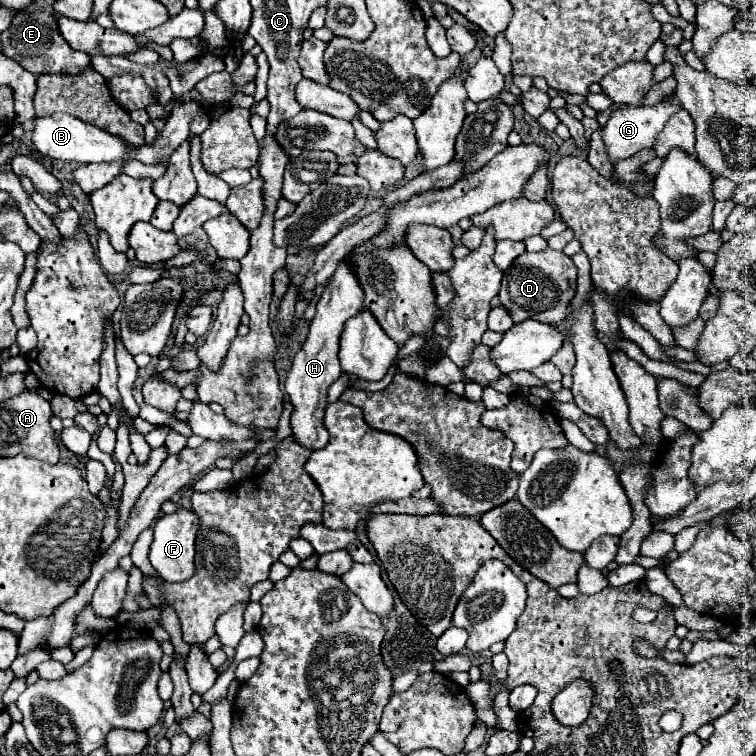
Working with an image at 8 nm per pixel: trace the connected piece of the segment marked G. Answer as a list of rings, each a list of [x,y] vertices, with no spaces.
[[[665,102],[665,104],[655,104],[655,106],[627,106],[627,108],[617,108],[611,118],[607,120],[607,124],[601,130],[601,138],[605,144],[605,152],[611,164],[617,164],[625,158],[631,158],[633,154],[637,154],[643,148],[651,148],[655,142],[655,134],[661,132],[663,124],[669,120],[671,112],[675,112],[679,104]]]

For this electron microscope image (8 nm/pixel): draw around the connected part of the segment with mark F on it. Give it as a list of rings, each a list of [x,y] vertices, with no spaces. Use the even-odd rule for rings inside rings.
[[[177,510],[173,514],[161,516],[155,526],[155,538],[149,550],[149,562],[165,582],[189,580],[195,572],[195,536],[199,530],[199,518],[189,510]]]

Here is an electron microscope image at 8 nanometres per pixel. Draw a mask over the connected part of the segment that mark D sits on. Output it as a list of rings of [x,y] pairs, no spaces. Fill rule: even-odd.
[[[545,248],[541,252],[523,252],[513,260],[513,264],[503,272],[503,282],[499,290],[501,304],[513,314],[513,320],[539,320],[543,324],[559,324],[569,314],[569,302],[575,296],[577,288],[577,268],[569,256],[559,250]],[[549,276],[565,276],[565,294],[555,286],[555,280]]]

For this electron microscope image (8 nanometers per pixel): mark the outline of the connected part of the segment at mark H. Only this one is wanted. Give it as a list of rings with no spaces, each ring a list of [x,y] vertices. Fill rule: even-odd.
[[[341,260],[335,274],[327,280],[327,286],[317,302],[317,314],[311,322],[309,336],[303,348],[295,354],[293,366],[287,372],[285,380],[285,392],[289,394],[289,400],[293,404],[291,432],[295,436],[295,442],[307,450],[319,450],[329,442],[329,432],[323,424],[323,416],[327,408],[327,390],[341,376],[341,366],[337,358],[339,336],[345,320],[357,316],[361,310],[363,310],[363,290],[359,288],[355,276],[351,276],[351,270],[347,270],[347,262]]]

